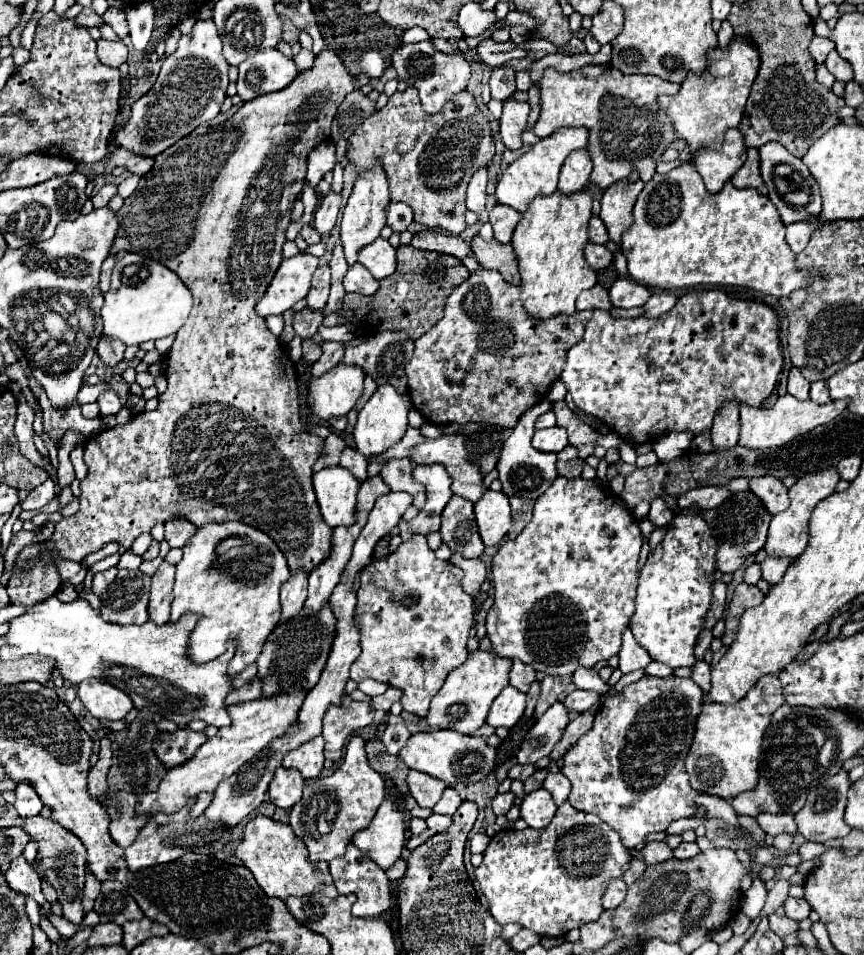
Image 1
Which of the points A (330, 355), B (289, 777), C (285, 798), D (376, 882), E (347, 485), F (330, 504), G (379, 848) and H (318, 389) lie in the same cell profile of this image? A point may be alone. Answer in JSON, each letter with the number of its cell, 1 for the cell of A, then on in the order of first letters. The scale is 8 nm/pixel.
{"A":1,"B":2,"C":2,"D":3,"E":4,"F":4,"G":5,"H":6}

